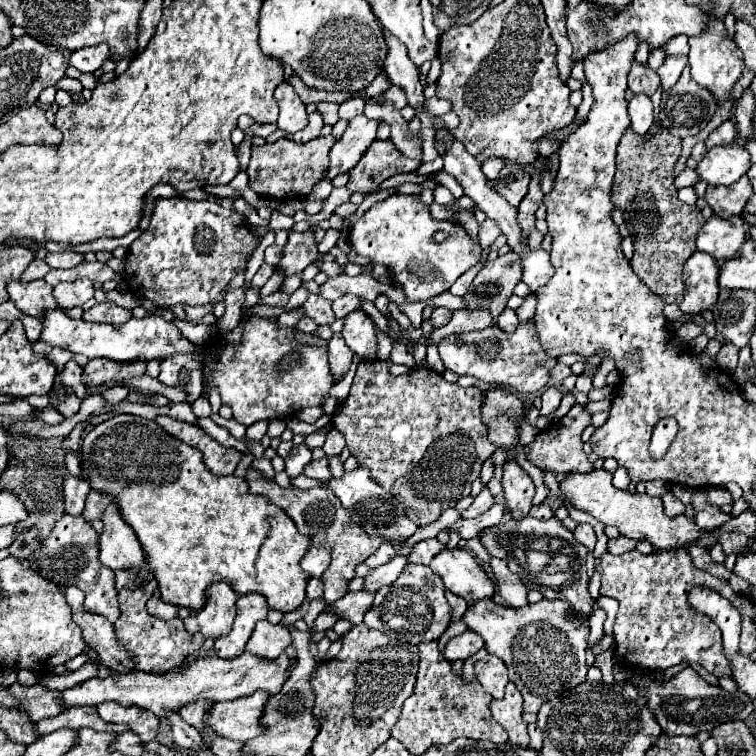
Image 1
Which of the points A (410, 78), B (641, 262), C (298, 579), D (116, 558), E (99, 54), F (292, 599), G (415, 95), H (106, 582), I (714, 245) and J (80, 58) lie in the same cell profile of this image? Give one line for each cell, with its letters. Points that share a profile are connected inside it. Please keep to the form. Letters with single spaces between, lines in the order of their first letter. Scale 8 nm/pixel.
A G
B
C F
D
E J
H
I

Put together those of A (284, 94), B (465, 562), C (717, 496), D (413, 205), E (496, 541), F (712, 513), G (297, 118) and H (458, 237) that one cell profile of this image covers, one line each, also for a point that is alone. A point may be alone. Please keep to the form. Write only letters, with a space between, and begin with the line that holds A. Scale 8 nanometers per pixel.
A G
B
C
D H
E
F

